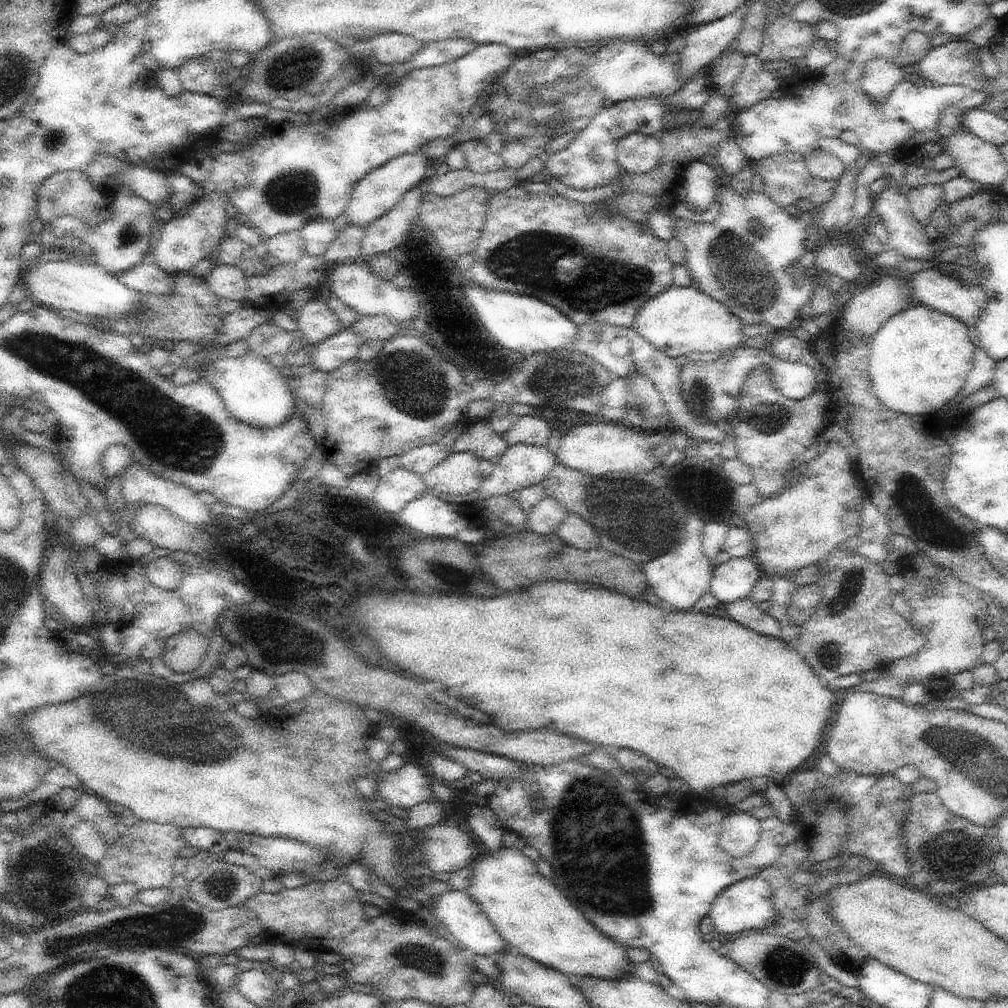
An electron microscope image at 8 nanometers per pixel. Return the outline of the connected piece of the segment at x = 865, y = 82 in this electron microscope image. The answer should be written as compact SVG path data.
M869 58L861 68L861 88L873 98L873 102L881 104L895 84L903 82L905 68L897 68L885 58Z

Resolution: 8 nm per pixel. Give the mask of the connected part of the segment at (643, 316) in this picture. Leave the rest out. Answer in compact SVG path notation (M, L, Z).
M669 286L665 292L649 300L635 316L635 332L649 342L657 352L667 358L681 360L687 352L699 354L729 354L739 348L747 348L747 336L743 334L743 322L737 320L721 302L699 292L695 286L677 288Z

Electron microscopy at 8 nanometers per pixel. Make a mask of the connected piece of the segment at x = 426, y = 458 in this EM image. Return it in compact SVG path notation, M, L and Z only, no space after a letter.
M445 436L439 442L431 444L431 446L419 446L419 448L411 448L407 452L403 452L399 456L399 468L413 472L417 476L423 476L425 472L429 472L437 462L441 462L445 456L451 454L451 444L453 438Z

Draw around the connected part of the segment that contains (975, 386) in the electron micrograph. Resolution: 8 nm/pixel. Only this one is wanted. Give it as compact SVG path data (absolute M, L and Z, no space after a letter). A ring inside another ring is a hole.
M975 342L973 344L973 366L965 378L963 388L961 388L961 398L979 392L987 384L993 384L995 370L997 370L997 362Z

